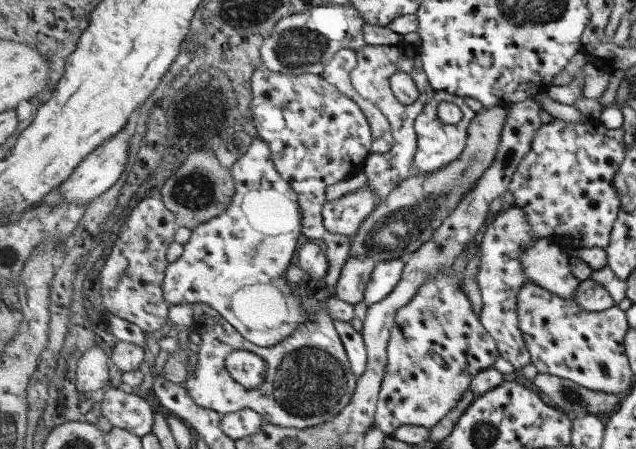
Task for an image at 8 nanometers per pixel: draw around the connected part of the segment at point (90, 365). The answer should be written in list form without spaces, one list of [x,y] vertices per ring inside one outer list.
[[[99,346],[89,348],[79,362],[79,372],[77,372],[79,392],[93,397],[93,393],[101,394],[111,388],[111,365],[111,358],[103,348]]]

